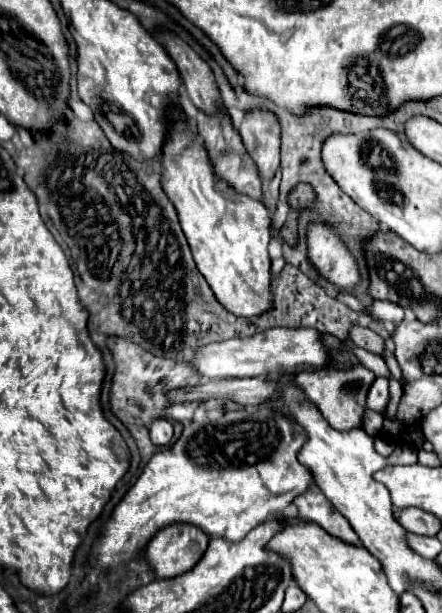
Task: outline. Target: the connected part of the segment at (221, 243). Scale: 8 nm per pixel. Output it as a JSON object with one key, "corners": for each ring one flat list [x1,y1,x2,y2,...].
{"corners":[[180,109,178,115,172,115,170,139,162,151,162,167,162,187,176,205,196,267,214,291,214,297,226,311,238,317,254,317,270,311,274,303,268,255,268,243,272,239,270,215,260,201,240,195,224,185,224,181,218,181,202,141,192,133,186,113]]}

